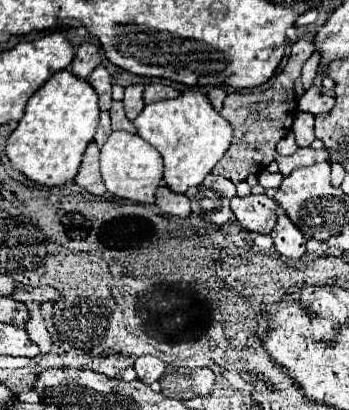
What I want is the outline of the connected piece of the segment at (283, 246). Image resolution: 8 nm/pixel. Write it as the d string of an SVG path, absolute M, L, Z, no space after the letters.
M279 209L277 225L273 229L273 245L279 255L289 259L301 259L305 255L305 239L301 231L289 221L283 209Z

